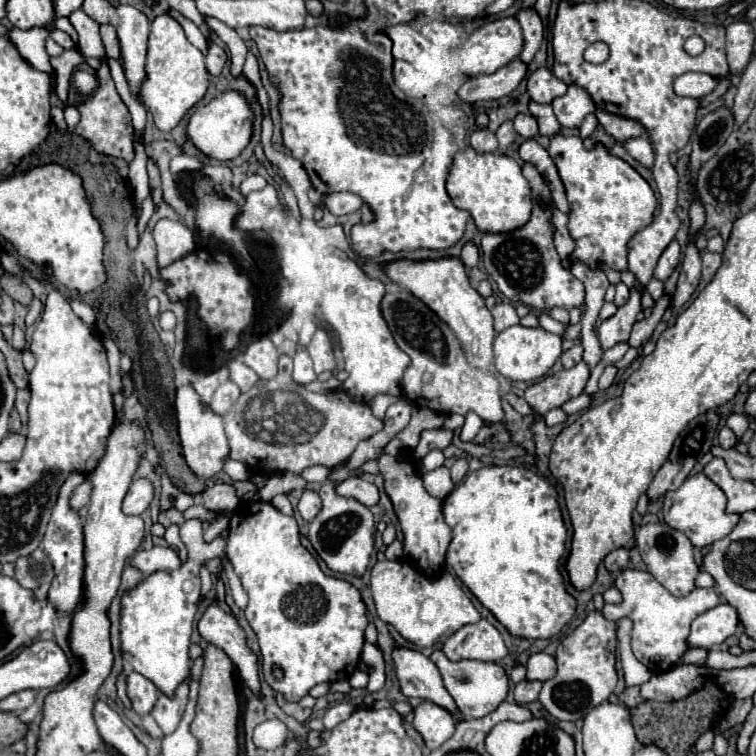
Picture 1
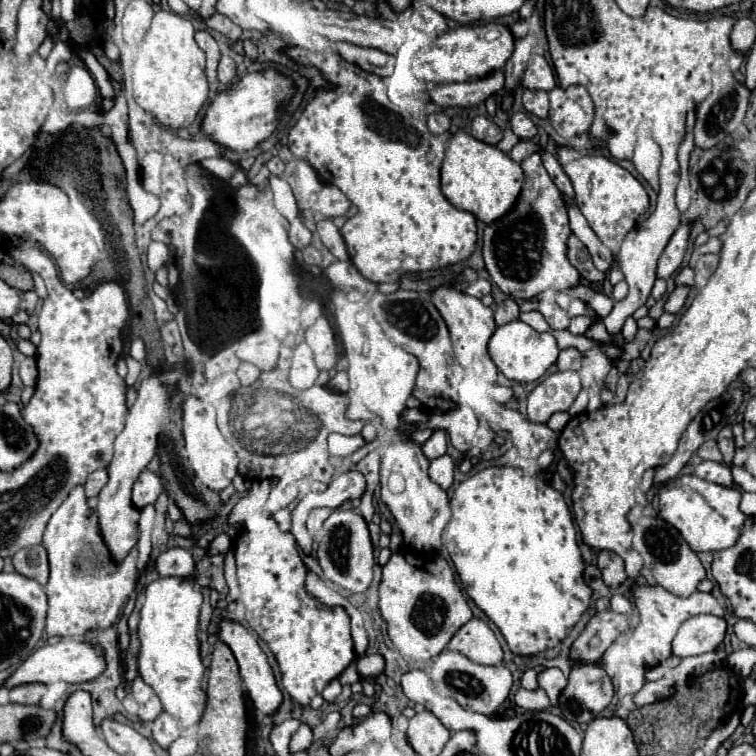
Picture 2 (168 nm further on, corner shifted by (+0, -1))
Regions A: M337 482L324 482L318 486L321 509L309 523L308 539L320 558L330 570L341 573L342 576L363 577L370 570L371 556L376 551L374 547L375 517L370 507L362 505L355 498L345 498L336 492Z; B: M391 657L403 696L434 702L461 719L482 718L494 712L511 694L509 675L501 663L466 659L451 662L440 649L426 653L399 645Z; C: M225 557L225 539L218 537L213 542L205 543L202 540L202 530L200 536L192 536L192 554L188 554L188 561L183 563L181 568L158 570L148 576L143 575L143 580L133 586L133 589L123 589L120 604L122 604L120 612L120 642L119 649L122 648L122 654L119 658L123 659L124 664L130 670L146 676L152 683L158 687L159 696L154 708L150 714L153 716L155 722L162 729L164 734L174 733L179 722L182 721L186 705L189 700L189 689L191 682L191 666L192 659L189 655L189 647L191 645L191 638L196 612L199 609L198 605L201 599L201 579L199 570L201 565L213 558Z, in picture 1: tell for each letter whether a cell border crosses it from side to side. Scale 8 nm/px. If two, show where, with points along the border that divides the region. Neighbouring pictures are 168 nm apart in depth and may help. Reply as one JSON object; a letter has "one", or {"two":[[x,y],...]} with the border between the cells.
{"A":"one","B":{"two":[[428,653],[428,656],[439,672],[443,687],[452,698],[459,715]]},"C":{"two":[[189,677],[177,687],[172,695],[163,692],[159,693]]}}

